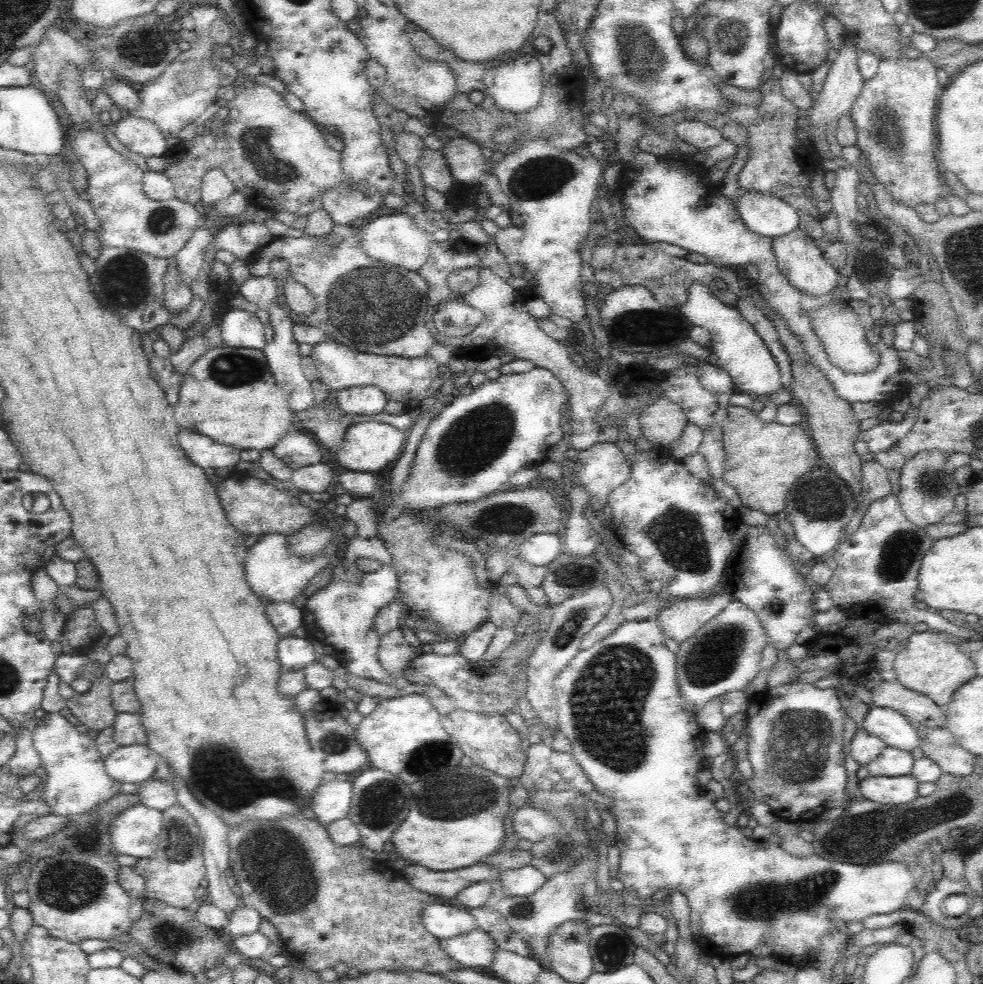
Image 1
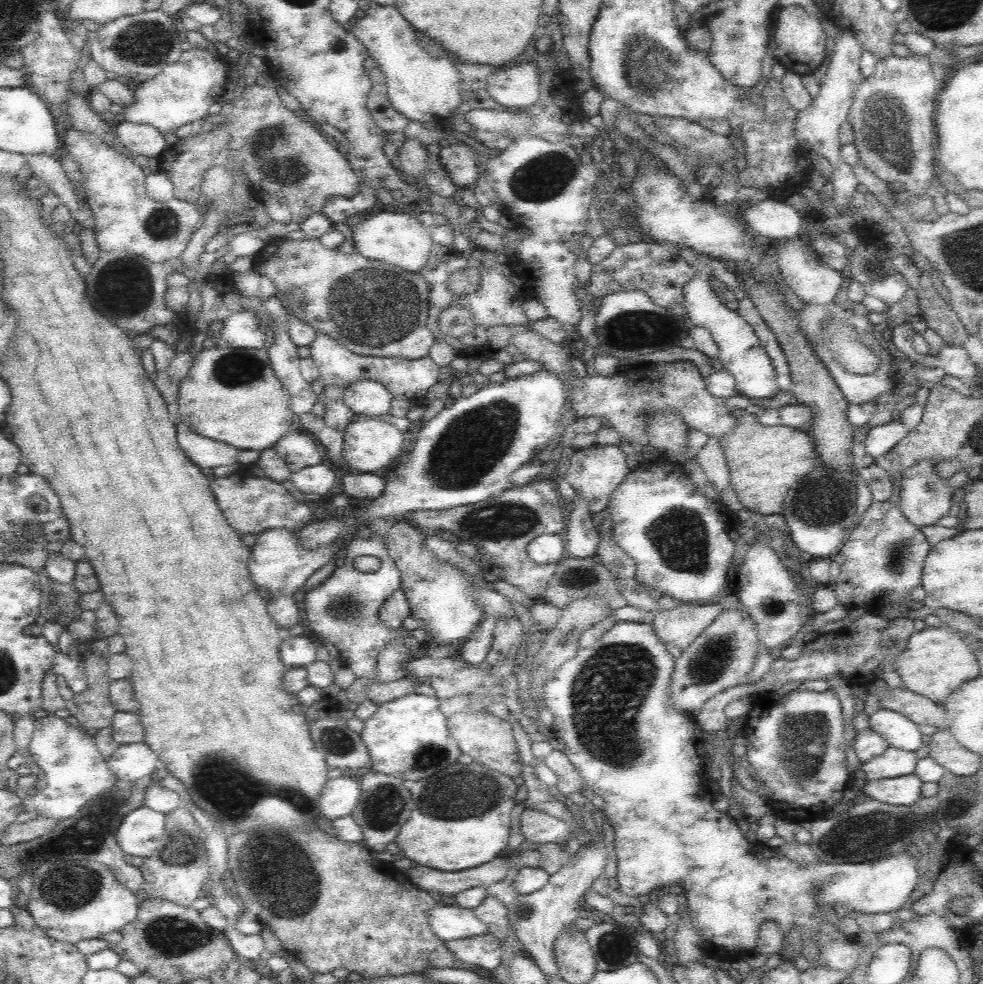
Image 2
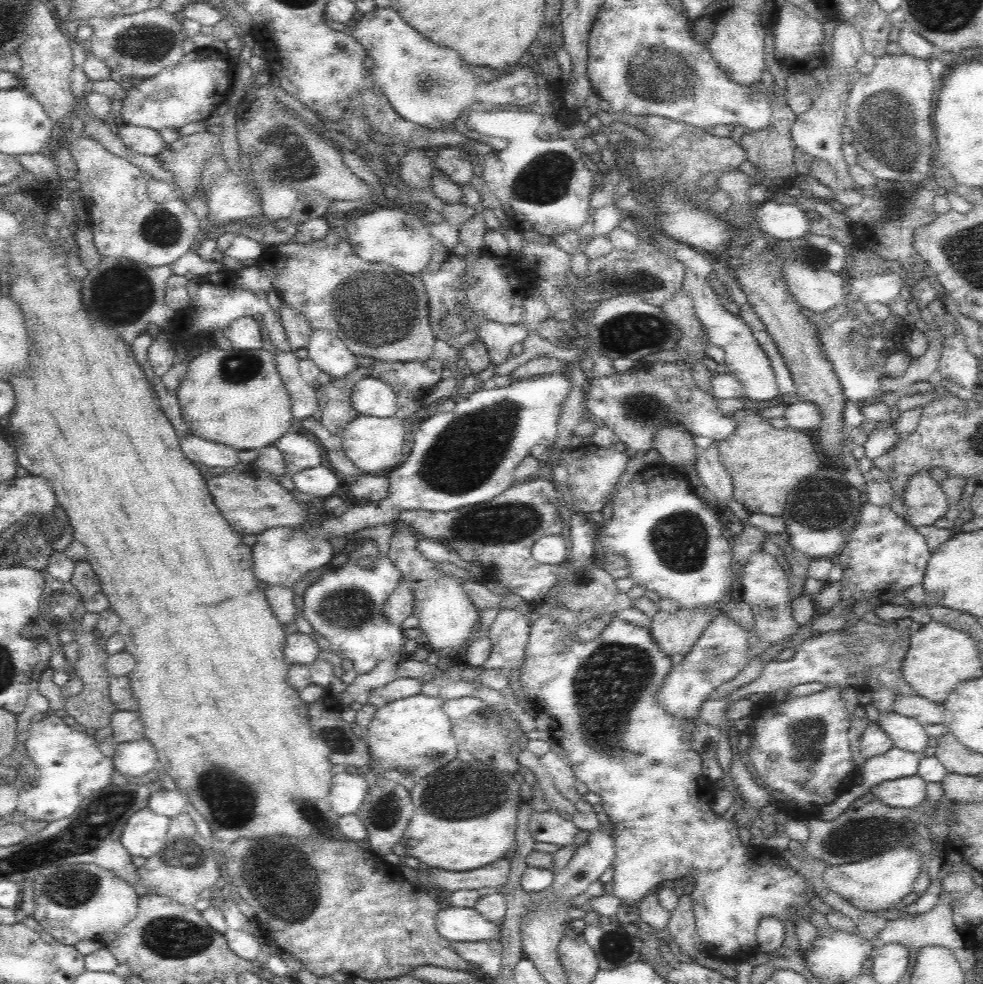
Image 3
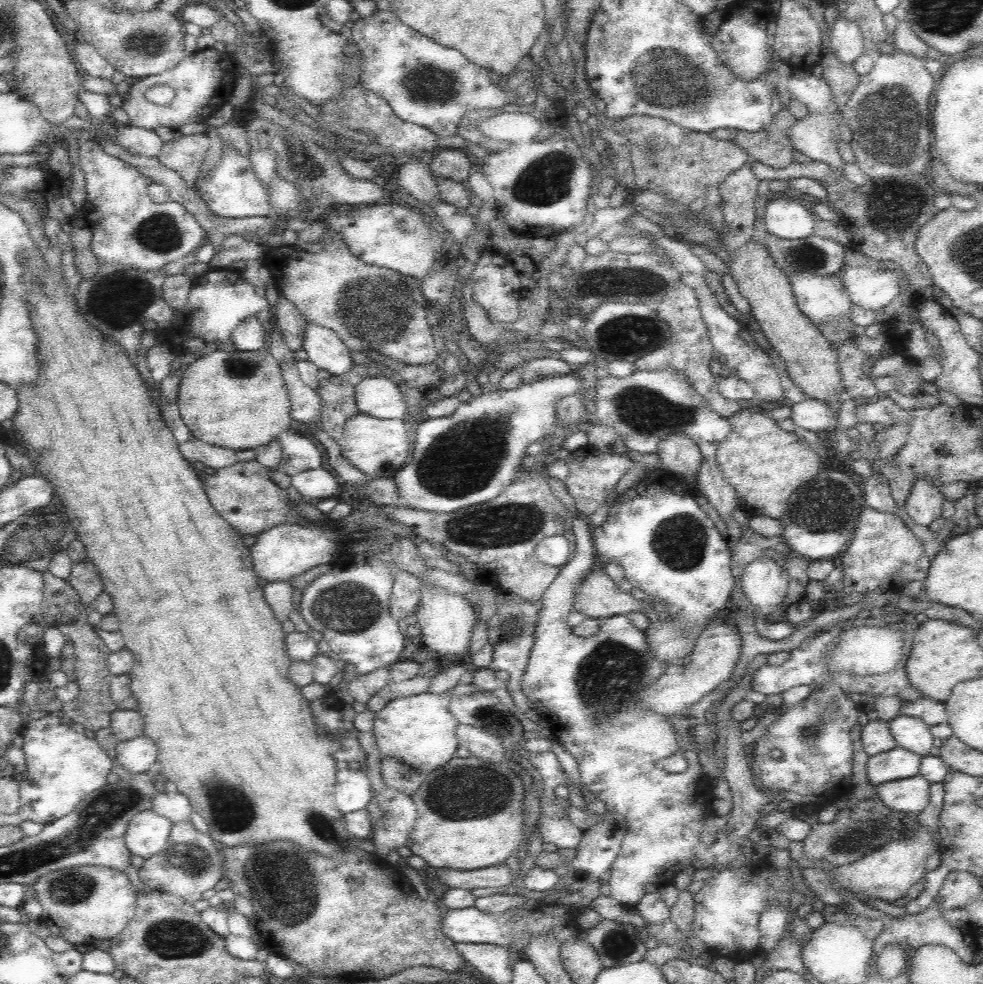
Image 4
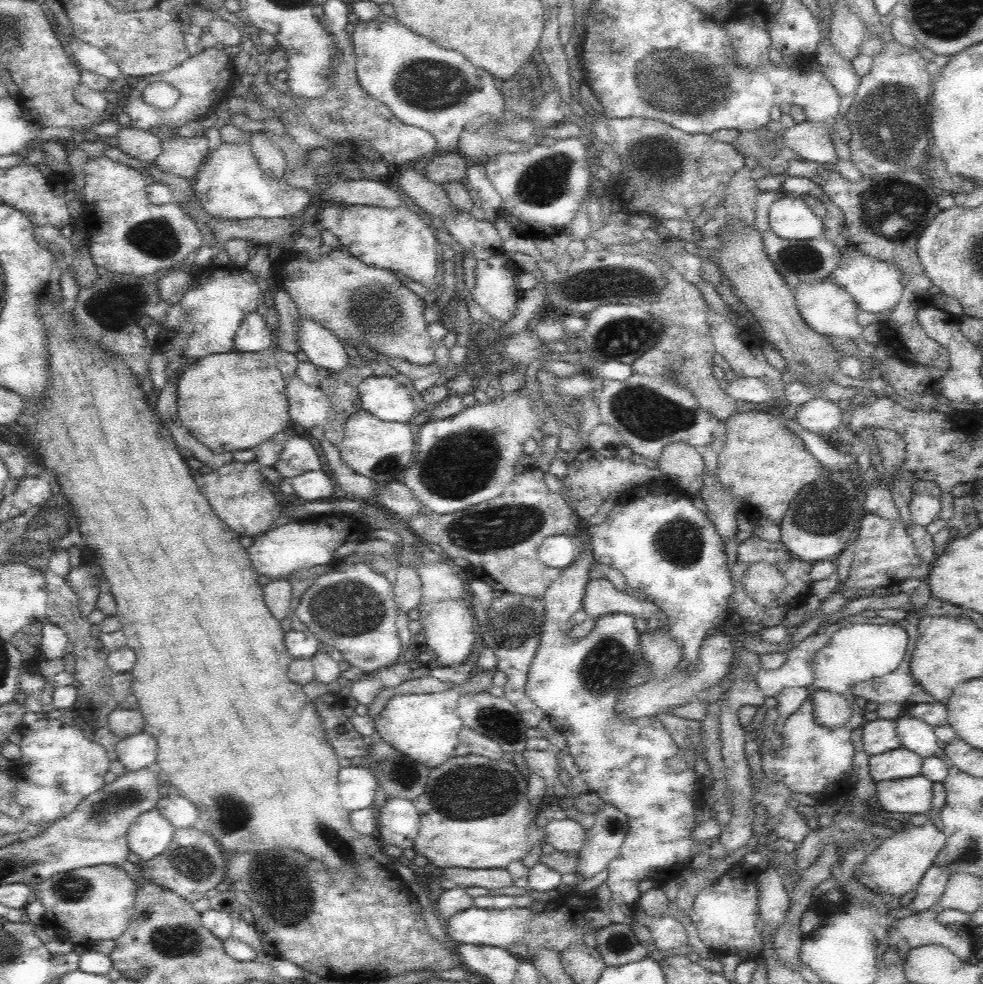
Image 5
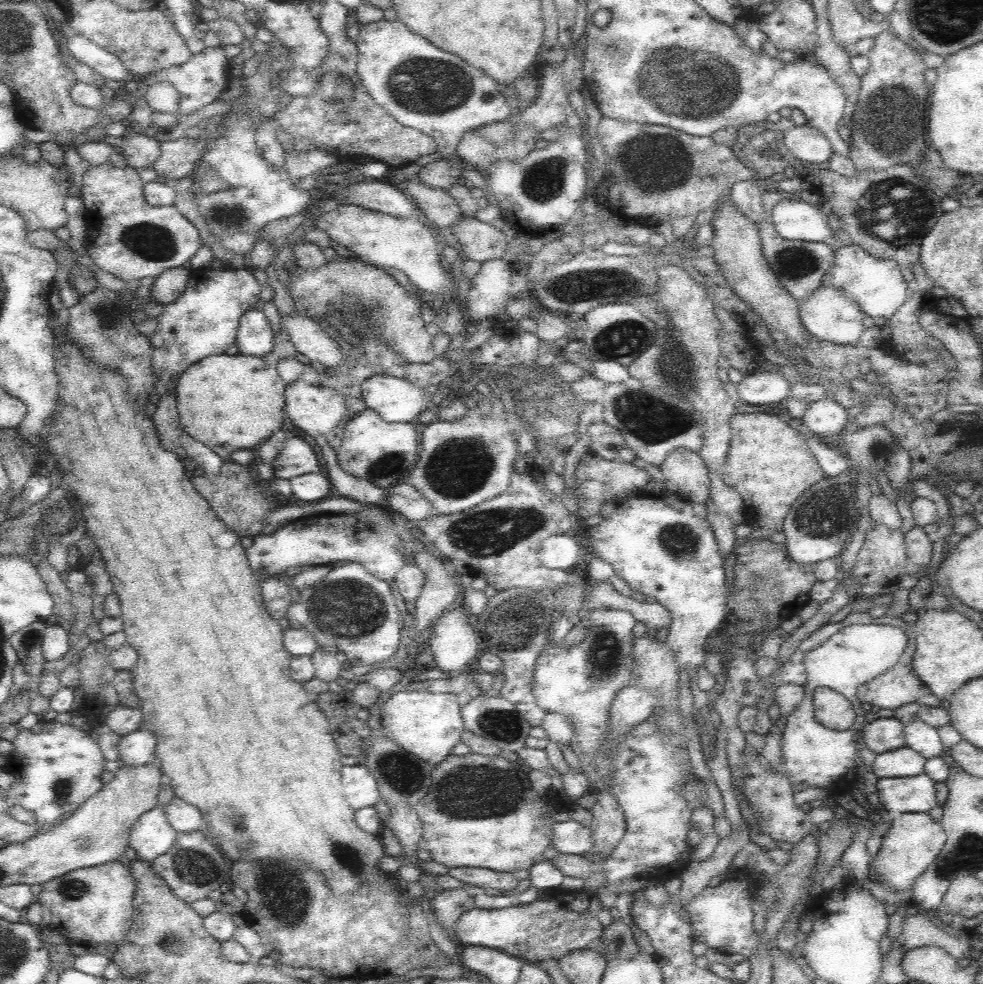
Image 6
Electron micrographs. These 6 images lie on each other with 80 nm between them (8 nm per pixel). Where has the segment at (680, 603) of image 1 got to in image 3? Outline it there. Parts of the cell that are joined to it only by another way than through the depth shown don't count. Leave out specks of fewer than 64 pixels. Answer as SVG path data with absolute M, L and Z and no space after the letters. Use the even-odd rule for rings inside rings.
M720 605L710 609L679 609L674 614L660 610L650 626L652 638L666 654L679 658L690 652L704 629L721 612Z

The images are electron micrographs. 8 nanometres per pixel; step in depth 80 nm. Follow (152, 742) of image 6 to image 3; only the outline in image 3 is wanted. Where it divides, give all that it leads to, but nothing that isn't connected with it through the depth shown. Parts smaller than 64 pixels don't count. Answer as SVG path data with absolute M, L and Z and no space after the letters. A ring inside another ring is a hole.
M146 739L118 743L113 756L115 771L128 780L146 780L157 764L154 745Z

